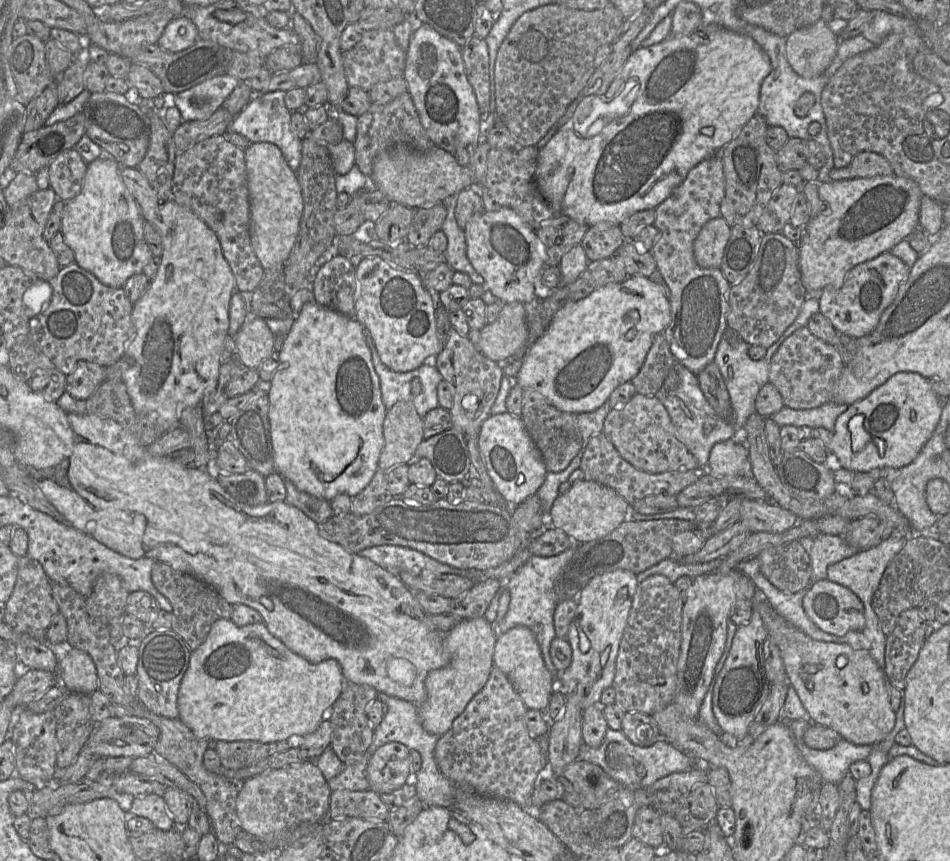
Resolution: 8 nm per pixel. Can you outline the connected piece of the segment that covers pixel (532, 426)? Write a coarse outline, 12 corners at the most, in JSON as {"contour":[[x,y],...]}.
{"contour":[[523,389],[525,427],[547,472],[578,454],[576,414]]}

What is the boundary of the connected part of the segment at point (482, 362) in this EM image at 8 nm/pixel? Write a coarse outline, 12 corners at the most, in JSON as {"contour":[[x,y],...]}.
{"contour":[[451,327],[435,366],[452,386],[449,412],[478,437],[504,375]]}

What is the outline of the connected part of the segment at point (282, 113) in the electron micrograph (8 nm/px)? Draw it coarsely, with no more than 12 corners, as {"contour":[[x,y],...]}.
{"contour":[[284,91],[254,93],[227,130],[276,145],[295,173],[302,140]]}

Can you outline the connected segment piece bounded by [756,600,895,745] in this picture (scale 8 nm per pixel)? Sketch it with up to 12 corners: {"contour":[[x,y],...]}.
{"contour":[[756,608],[812,722],[856,745],[895,725],[869,652]]}

